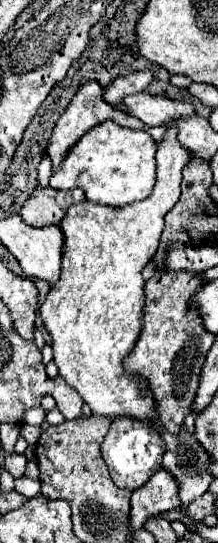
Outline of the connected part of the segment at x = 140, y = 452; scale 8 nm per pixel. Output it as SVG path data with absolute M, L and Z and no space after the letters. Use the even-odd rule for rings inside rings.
M117 418L111 422L111 428L101 444L101 454L109 466L109 474L115 486L137 490L161 468L165 442L157 434L157 430L153 430L153 426L149 426L147 422L133 418Z

